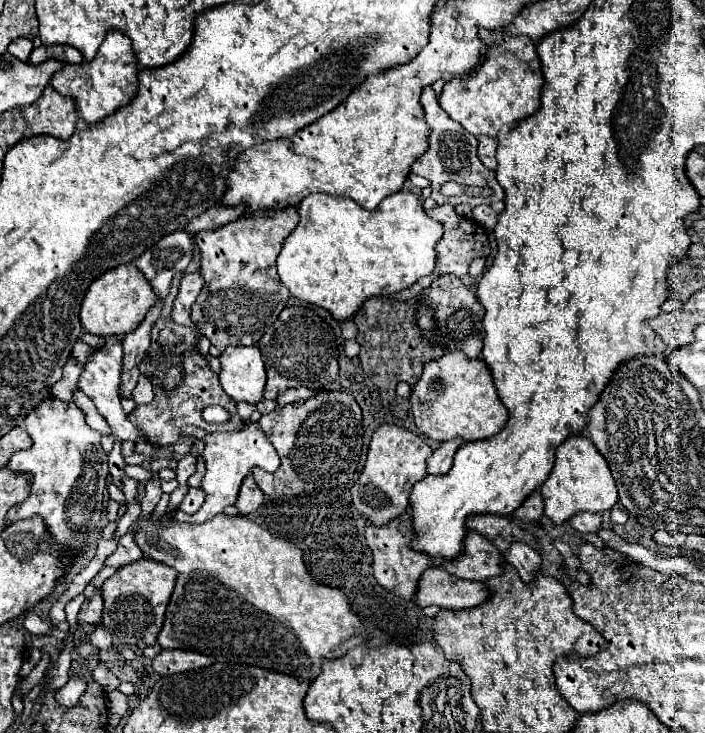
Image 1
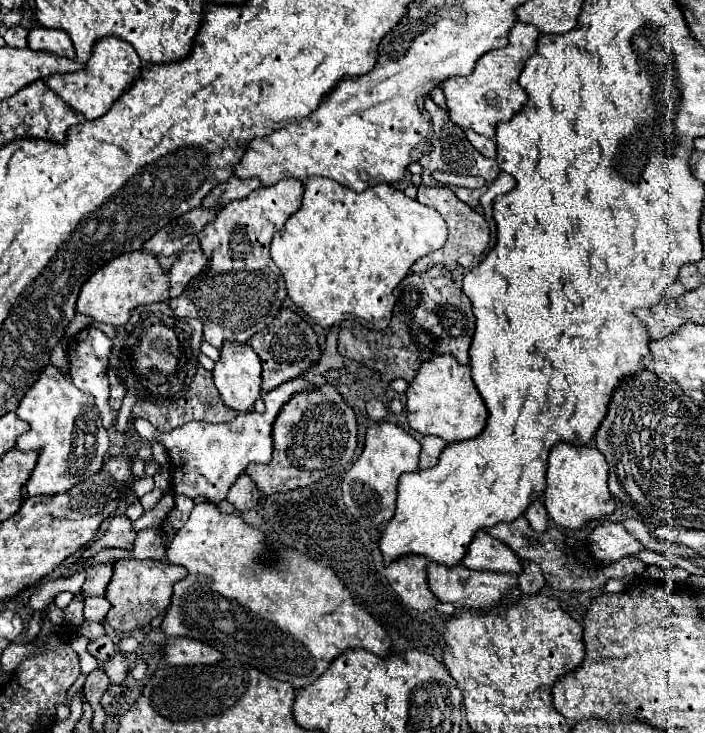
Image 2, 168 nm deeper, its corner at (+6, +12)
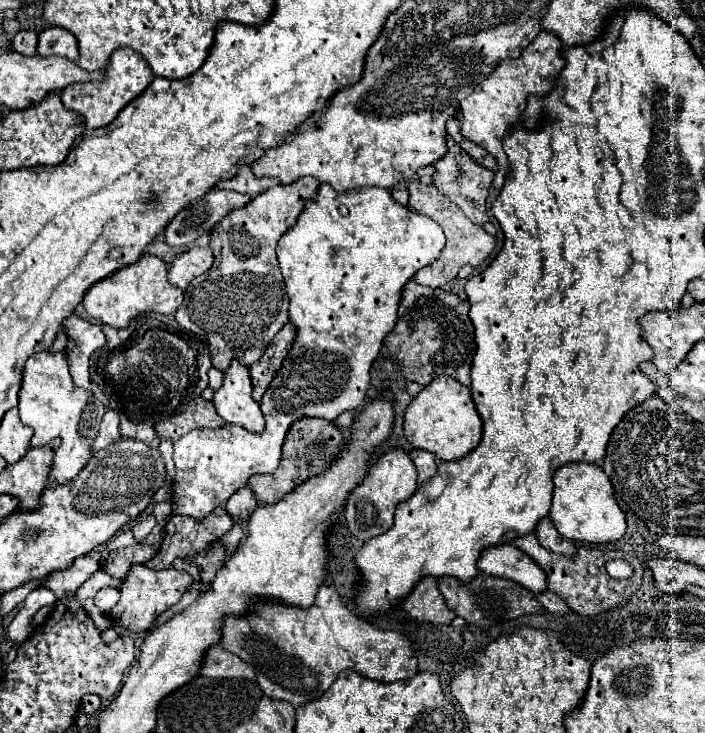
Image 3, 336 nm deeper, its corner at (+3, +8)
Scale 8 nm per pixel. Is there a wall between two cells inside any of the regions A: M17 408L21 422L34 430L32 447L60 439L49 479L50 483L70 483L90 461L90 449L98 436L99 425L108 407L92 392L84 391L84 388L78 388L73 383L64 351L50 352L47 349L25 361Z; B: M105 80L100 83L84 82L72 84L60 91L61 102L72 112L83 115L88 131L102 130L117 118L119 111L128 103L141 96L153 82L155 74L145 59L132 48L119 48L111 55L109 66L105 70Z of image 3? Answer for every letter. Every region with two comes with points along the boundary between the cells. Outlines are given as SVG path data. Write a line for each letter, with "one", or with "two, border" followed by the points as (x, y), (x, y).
A: one
B: one

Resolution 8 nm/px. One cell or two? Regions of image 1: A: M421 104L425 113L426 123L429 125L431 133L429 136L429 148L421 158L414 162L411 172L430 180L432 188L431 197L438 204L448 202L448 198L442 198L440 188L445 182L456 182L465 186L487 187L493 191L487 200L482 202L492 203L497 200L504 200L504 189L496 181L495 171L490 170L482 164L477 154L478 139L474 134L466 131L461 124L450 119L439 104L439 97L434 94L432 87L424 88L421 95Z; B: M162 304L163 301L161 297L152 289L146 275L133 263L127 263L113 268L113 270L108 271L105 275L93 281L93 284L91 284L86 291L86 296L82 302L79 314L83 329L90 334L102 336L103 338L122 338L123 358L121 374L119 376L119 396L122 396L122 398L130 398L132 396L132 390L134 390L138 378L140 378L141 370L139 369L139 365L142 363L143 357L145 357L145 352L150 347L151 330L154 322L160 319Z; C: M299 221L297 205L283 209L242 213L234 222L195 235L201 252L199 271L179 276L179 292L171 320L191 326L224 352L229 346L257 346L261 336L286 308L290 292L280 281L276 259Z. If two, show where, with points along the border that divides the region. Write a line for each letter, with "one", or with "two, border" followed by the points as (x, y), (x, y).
A: one
B: two, border (161, 300), (145, 314), (133, 331), (129, 331), (122, 338)
C: two, border (199, 270), (204, 283), (190, 309), (190, 319), (197, 328)

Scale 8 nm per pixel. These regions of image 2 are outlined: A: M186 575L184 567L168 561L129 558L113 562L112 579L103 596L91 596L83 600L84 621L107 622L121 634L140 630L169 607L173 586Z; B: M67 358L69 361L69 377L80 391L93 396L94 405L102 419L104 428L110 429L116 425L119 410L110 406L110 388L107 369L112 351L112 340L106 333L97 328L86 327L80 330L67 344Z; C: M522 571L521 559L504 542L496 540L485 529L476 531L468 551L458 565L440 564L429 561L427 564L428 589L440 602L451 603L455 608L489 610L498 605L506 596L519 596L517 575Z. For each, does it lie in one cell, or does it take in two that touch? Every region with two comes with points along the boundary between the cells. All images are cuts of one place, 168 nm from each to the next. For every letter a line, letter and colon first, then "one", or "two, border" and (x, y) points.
A: two, border (102, 596), (110, 604), (104, 621)
B: one
C: two, border (460, 563), (470, 569), (506, 572), (516, 575)

